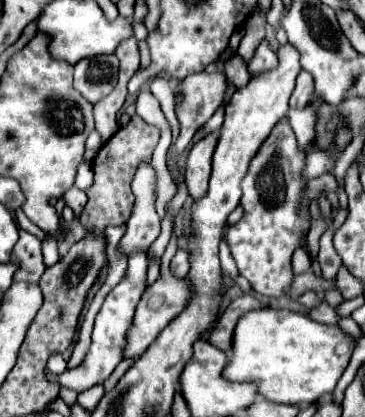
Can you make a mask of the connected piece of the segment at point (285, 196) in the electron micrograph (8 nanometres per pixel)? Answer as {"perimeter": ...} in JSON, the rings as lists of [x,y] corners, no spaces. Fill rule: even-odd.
{"perimeter":[[[284,117],[268,135],[268,139],[262,143],[260,151],[250,163],[248,175],[242,181],[242,199],[240,205],[244,207],[244,215],[236,225],[230,225],[226,229],[226,241],[232,249],[232,257],[238,265],[238,271],[250,281],[252,289],[266,297],[284,297],[288,289],[292,287],[294,273],[292,273],[292,253],[300,245],[300,233],[308,231],[310,223],[300,219],[296,215],[298,205],[298,193],[304,189],[304,181],[300,177],[300,171],[304,167],[304,155],[298,153],[296,137],[288,125],[288,117]]]}

